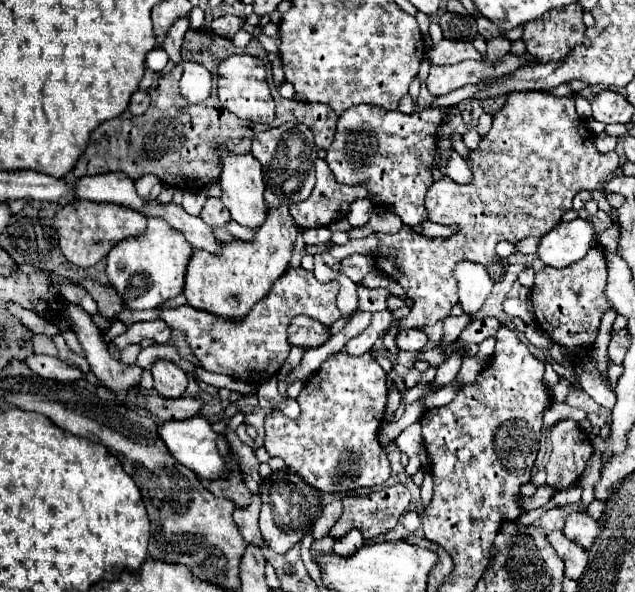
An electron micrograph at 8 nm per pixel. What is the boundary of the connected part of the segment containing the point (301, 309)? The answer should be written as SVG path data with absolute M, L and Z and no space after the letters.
M288 268L278 282L270 288L270 294L254 306L244 320L228 320L222 316L216 316L206 310L196 310L190 304L178 306L174 310L162 310L160 318L172 328L180 330L192 348L194 356L200 360L200 366L208 372L226 374L234 380L248 382L252 386L262 384L260 380L270 380L276 376L276 372L282 368L284 360L288 358L290 344L286 338L286 330L290 326L290 320L298 314L306 314L324 326L334 324L342 312L336 306L338 296L338 282L332 280L328 284L320 284L314 278L314 272L298 268Z

